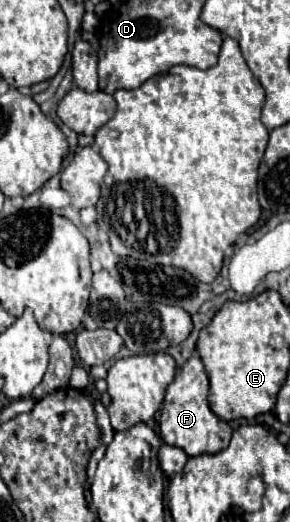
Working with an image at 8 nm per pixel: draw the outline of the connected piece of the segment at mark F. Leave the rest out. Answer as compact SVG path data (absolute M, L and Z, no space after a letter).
M191 357L179 371L175 381L167 387L161 417L159 417L159 435L167 445L183 449L189 457L203 455L203 453L217 453L229 445L231 427L227 421L215 417L207 403L209 381L199 357Z

